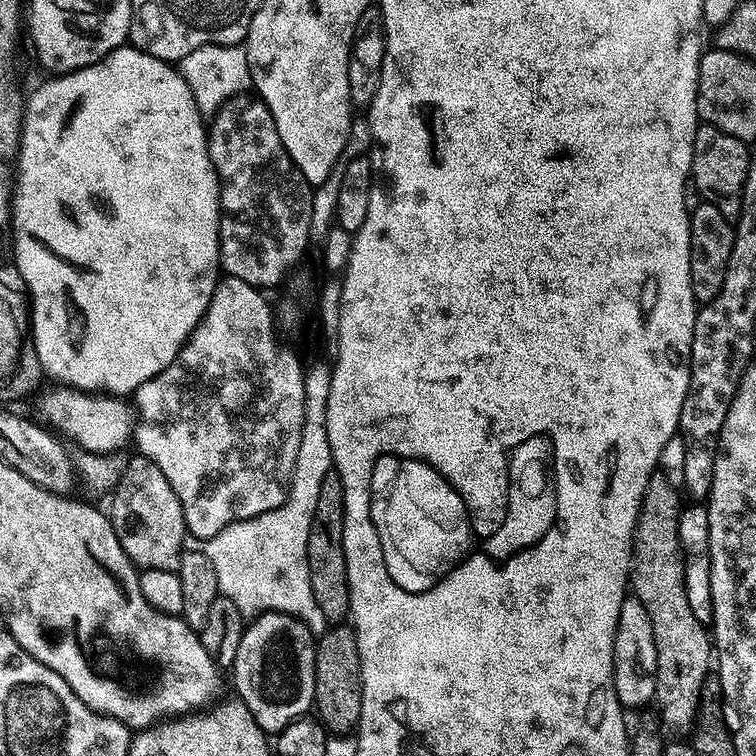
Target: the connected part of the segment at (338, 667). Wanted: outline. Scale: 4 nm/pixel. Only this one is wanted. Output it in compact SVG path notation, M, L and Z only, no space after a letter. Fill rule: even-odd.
M347 623L329 627L316 642L314 712L332 736L355 733L362 714L362 678L356 632Z

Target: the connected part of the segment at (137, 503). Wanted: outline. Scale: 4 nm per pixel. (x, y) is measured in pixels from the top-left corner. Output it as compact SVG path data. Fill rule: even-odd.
M139 454L130 455L119 469L120 481L112 492L110 519L113 530L118 534L122 550L131 558L137 569L180 571L180 553L185 551L184 515L182 502L174 494L174 486L166 482L166 474L150 462L150 458Z

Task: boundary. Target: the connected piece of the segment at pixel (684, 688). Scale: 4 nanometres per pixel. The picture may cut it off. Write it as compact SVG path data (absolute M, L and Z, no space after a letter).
M653 472L636 519L636 532L632 536L630 588L642 602L642 606L646 606L646 614L650 614L650 626L654 626L654 646L658 650L654 704L658 715L667 727L669 724L672 728L688 730L695 725L696 711L700 708L700 691L706 682L706 674L714 664L714 644L710 639L709 629L702 622L698 622L698 618L694 618L690 601L686 599L684 552L680 548L678 538L678 518L682 507L679 495L681 496L681 493L677 485L671 484L663 472Z

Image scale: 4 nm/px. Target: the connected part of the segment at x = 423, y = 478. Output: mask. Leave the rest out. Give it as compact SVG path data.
M411 455L380 456L372 471L372 497L370 498L370 514L374 526L383 529L378 534L378 542L382 542L382 550L387 557L390 578L398 582L416 580L415 591L428 592L435 584L440 583L451 568L452 560L452 532L467 533L470 528L468 507L462 498L452 488L452 483L438 470L425 464L423 459L413 458Z

